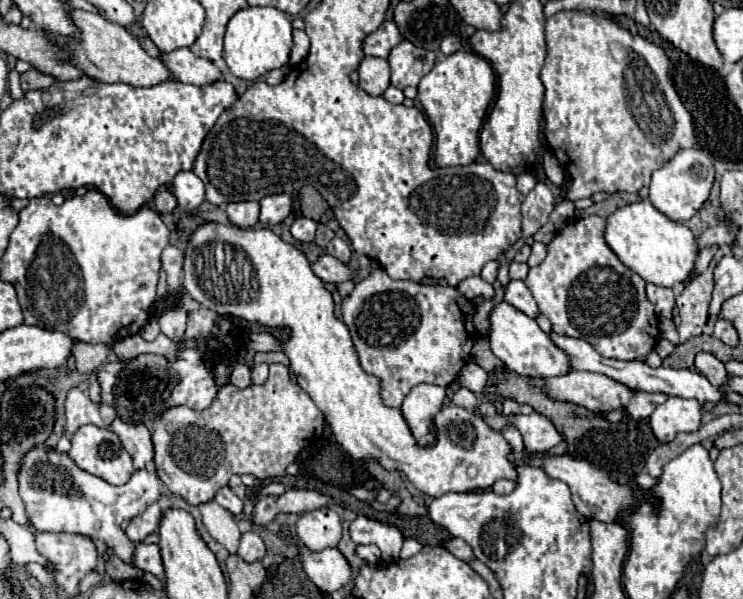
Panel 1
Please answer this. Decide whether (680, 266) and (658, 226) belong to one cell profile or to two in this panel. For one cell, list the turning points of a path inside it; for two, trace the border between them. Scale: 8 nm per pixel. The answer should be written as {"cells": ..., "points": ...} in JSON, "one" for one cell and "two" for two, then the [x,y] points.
{"cells":"one","points":[[681,260]]}

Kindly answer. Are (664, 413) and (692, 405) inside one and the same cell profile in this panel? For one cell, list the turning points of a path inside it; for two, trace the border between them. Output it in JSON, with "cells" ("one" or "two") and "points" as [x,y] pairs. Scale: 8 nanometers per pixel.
{"cells":"one","points":[[686,417]]}

